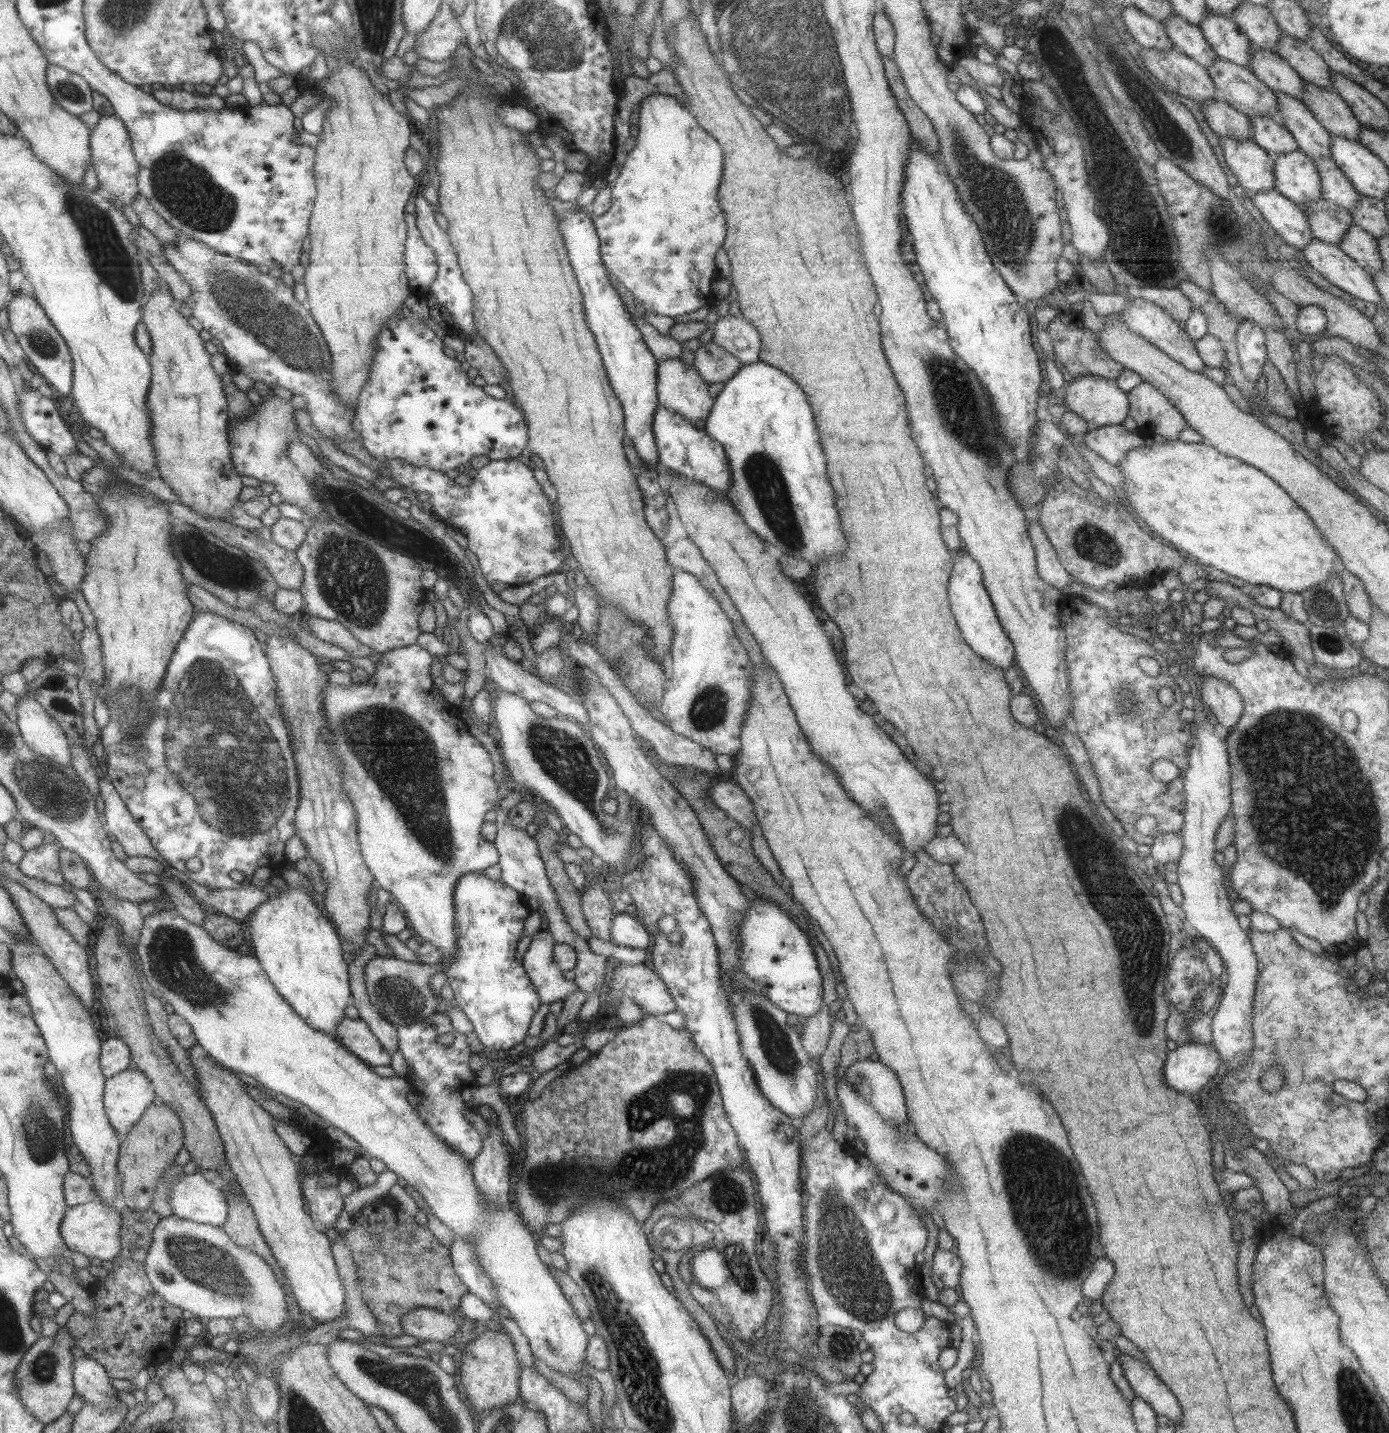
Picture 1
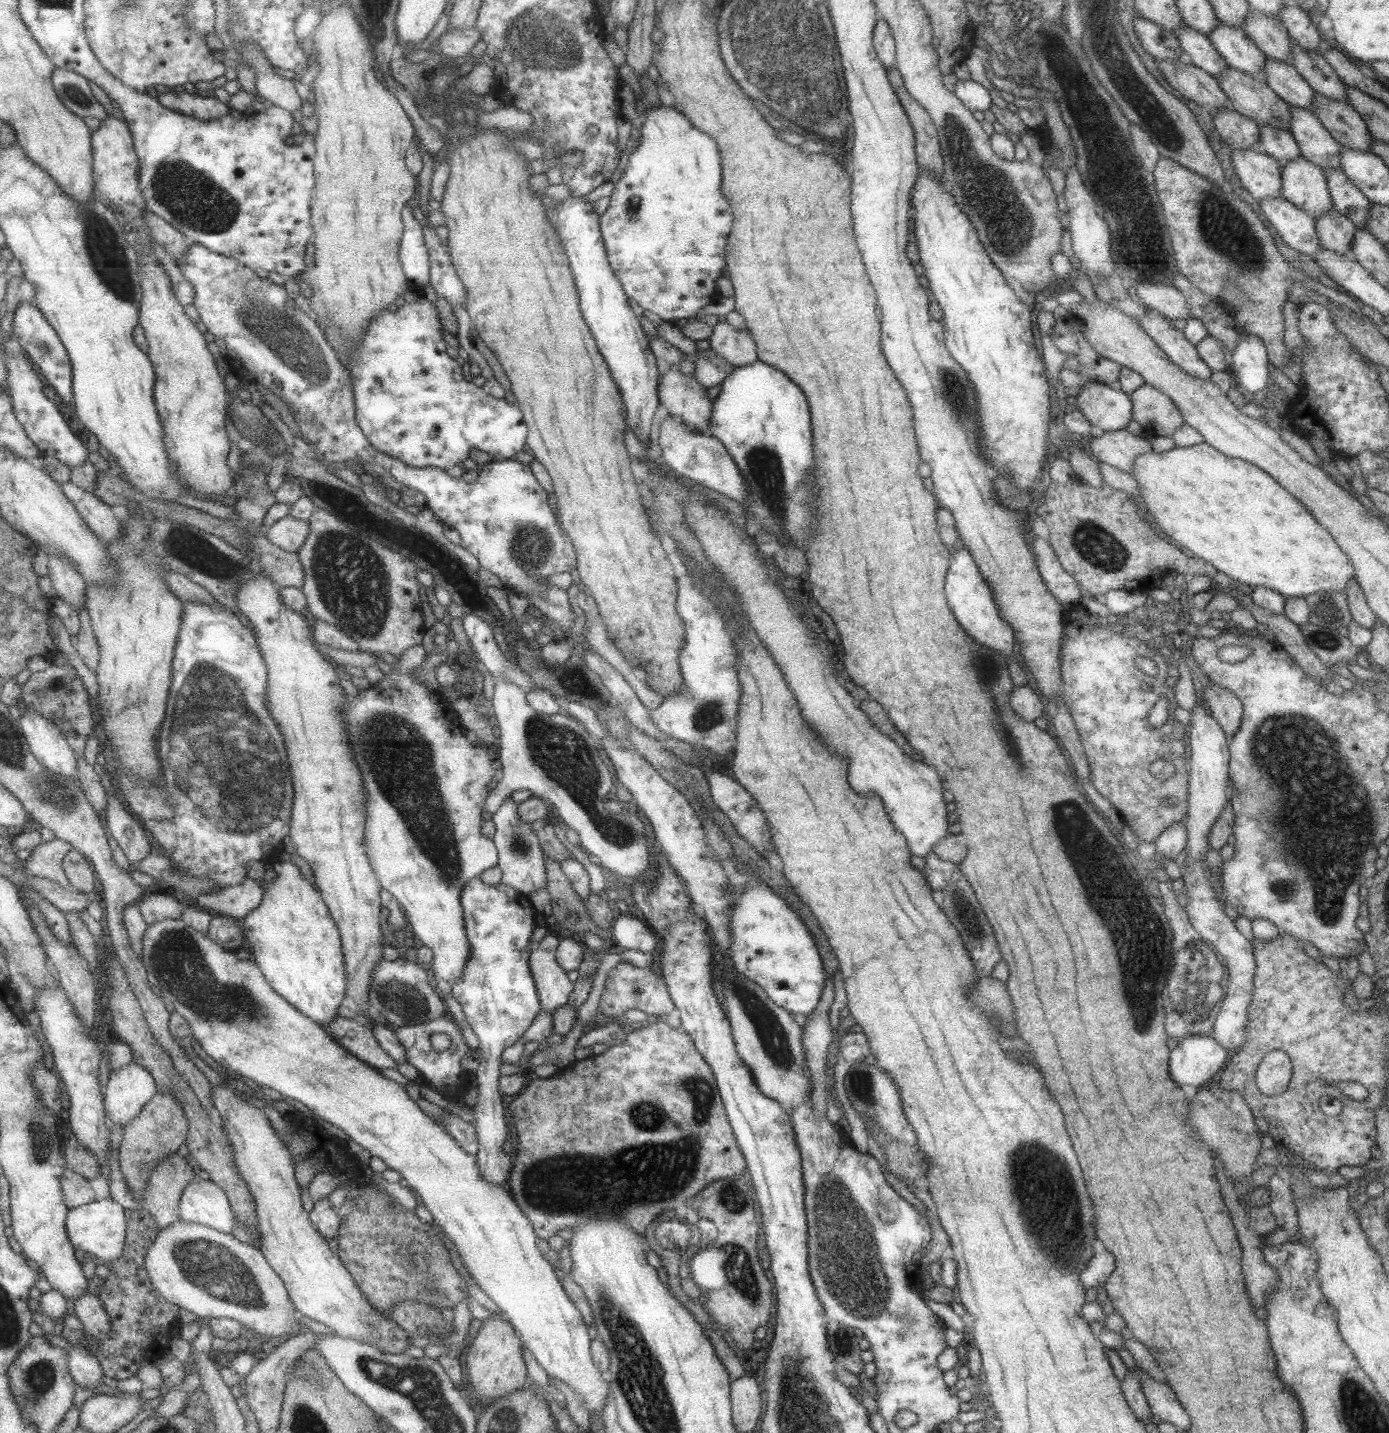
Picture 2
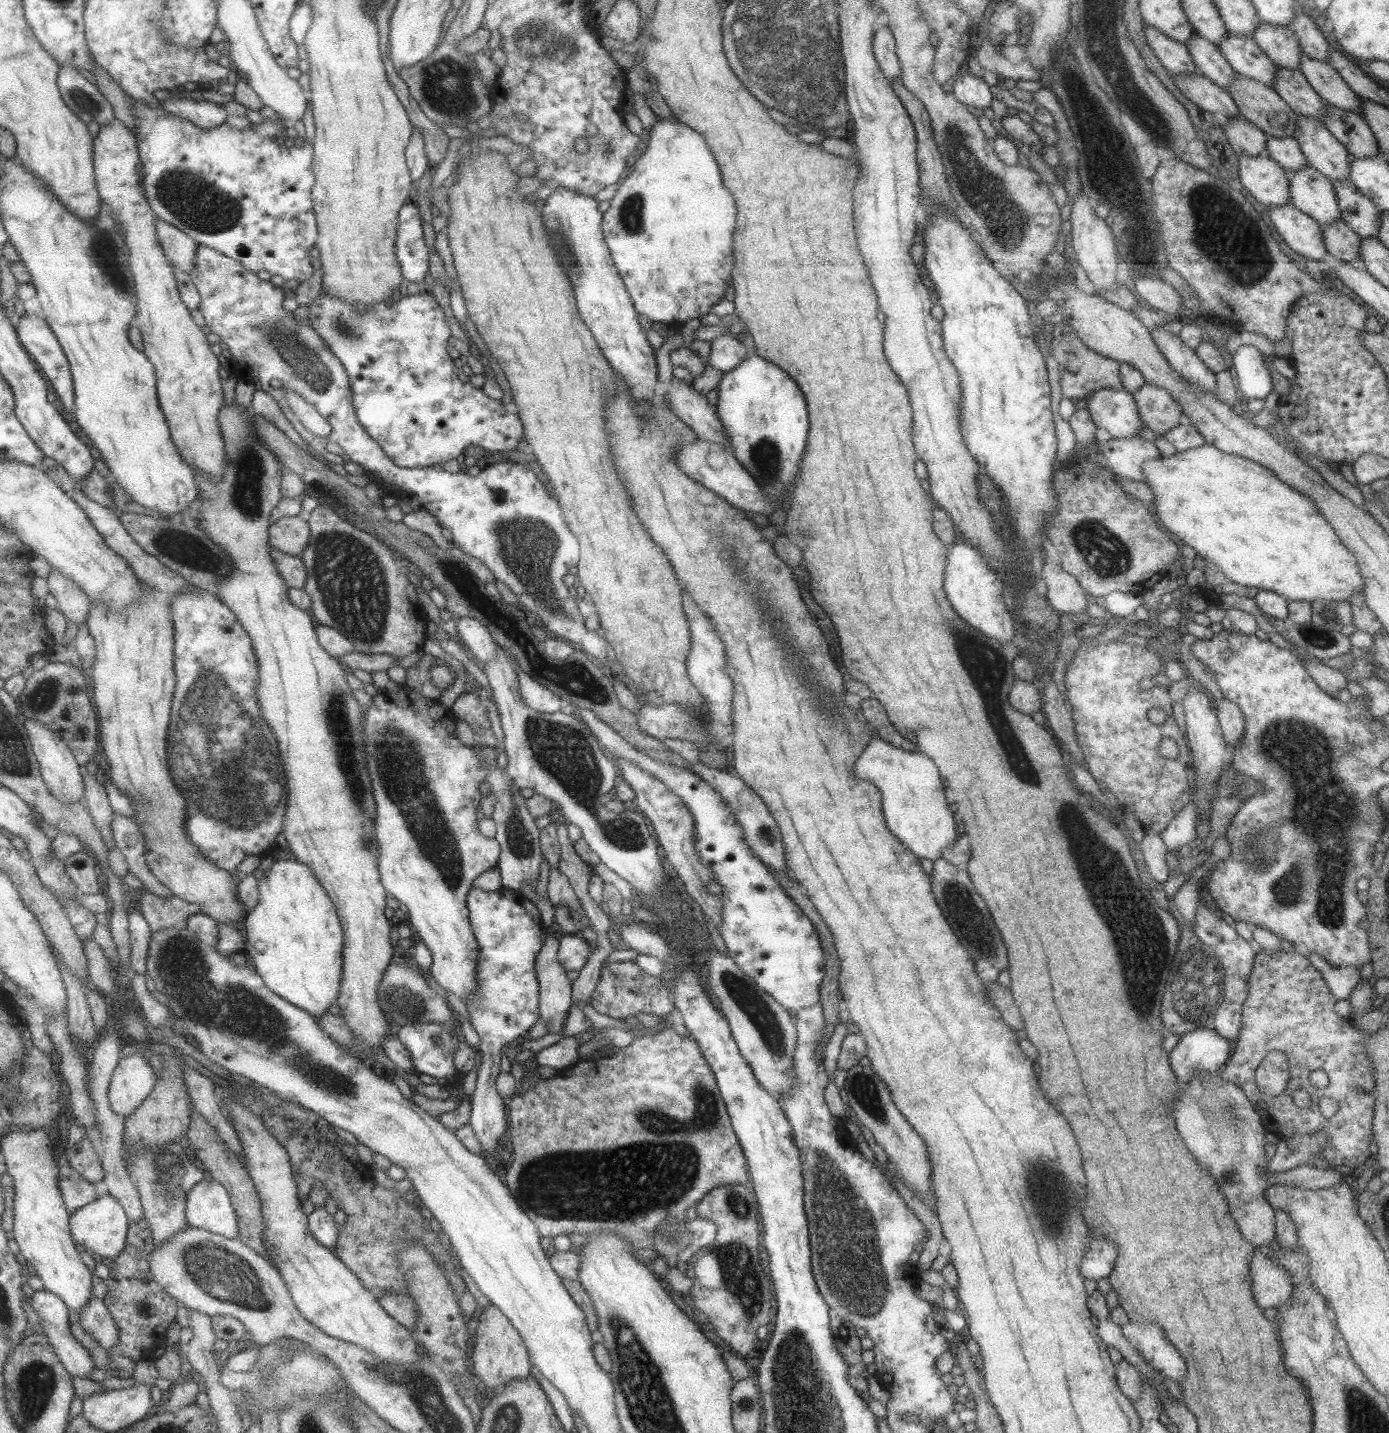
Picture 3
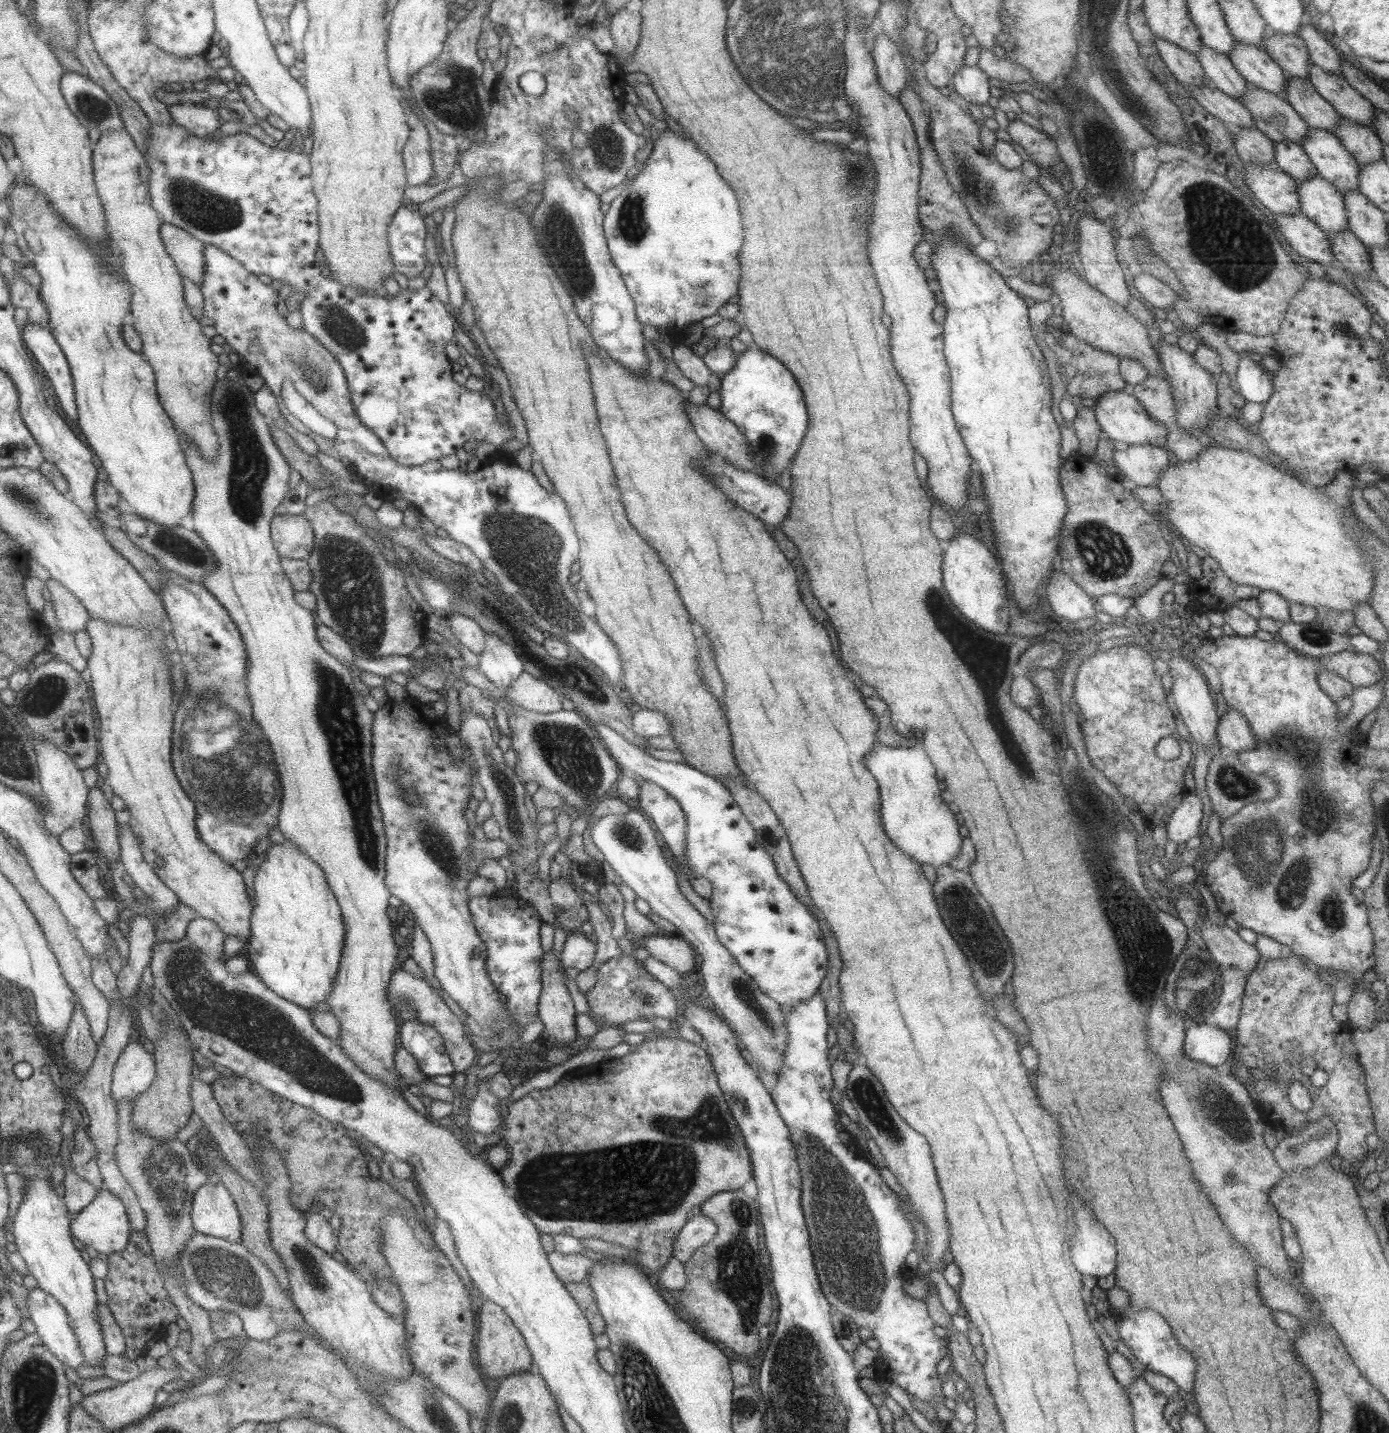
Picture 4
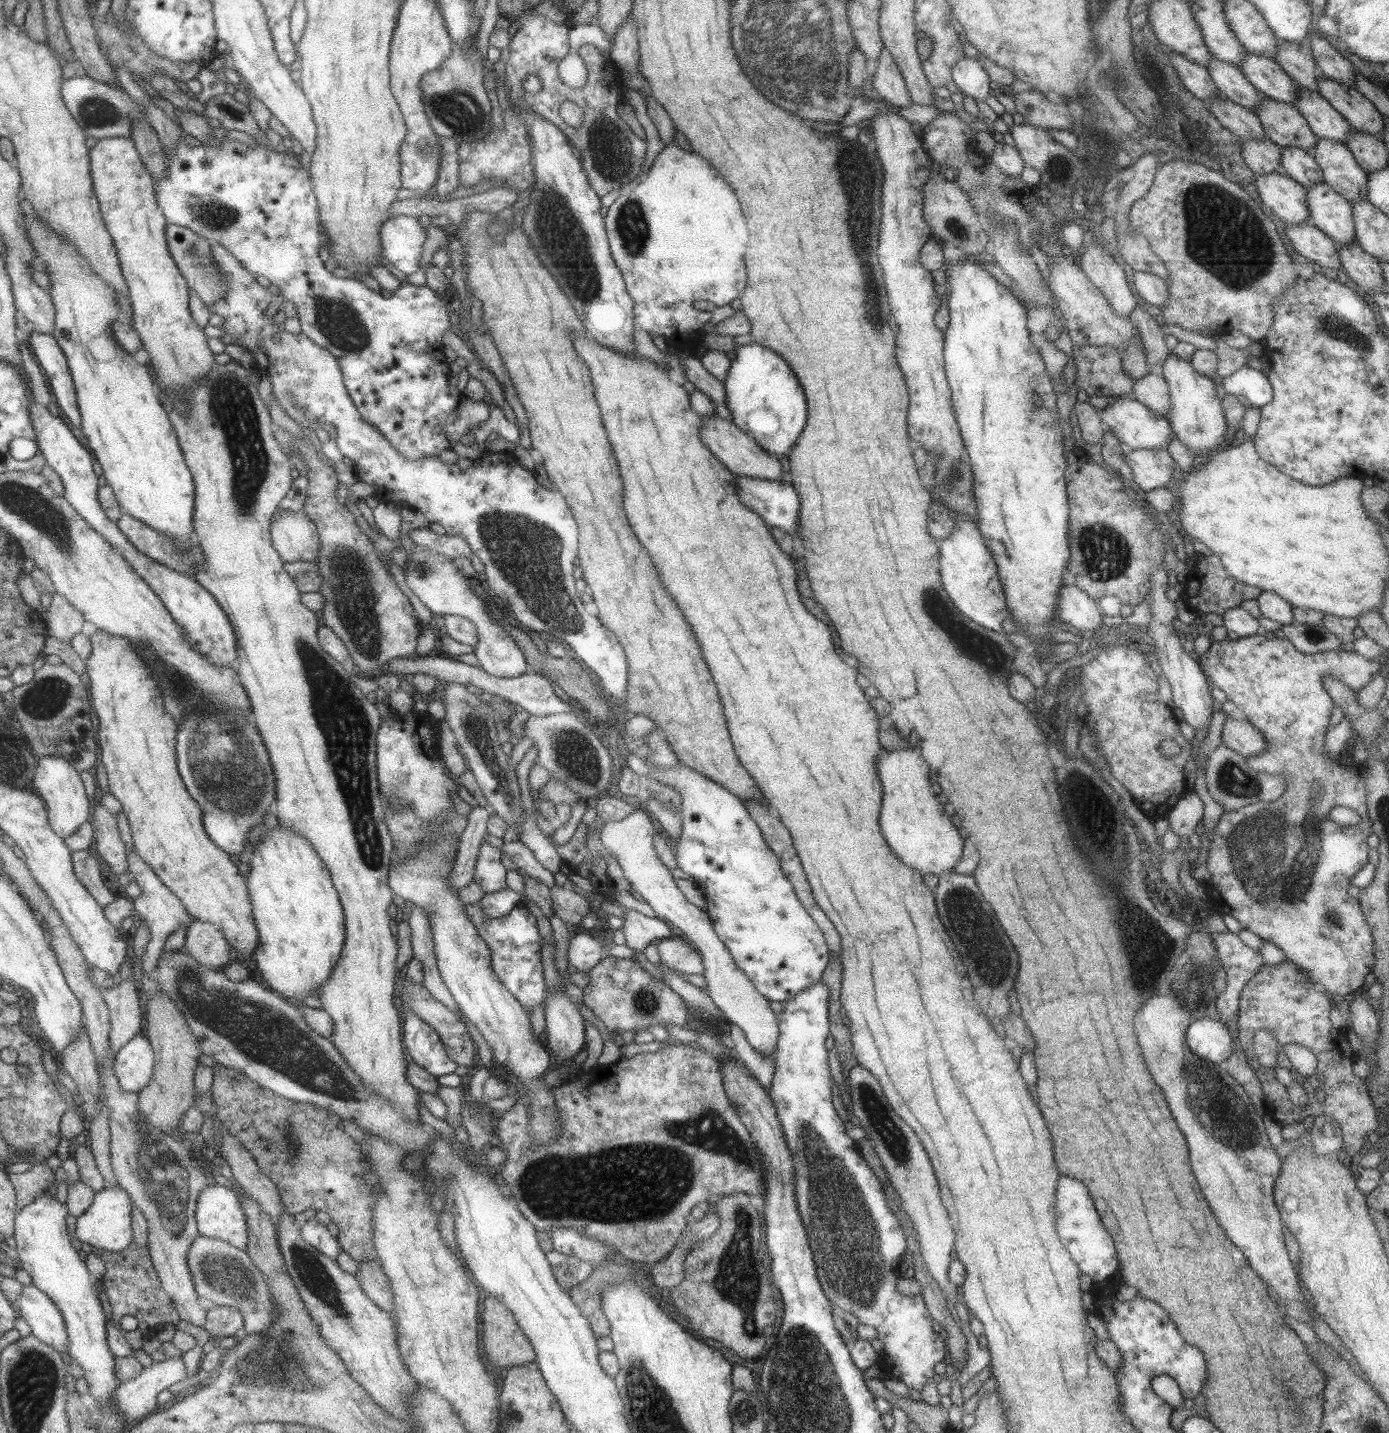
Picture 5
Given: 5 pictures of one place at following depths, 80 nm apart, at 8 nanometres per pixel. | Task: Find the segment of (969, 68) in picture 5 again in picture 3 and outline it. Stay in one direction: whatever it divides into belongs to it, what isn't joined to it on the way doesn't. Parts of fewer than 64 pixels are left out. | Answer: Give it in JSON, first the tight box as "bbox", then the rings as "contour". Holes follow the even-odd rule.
{"bbox":[952,73,993,109],"contour":[[[971,73],[958,76],[952,84],[952,95],[966,106],[984,109],[989,108],[993,96],[989,86],[979,76]]]}

